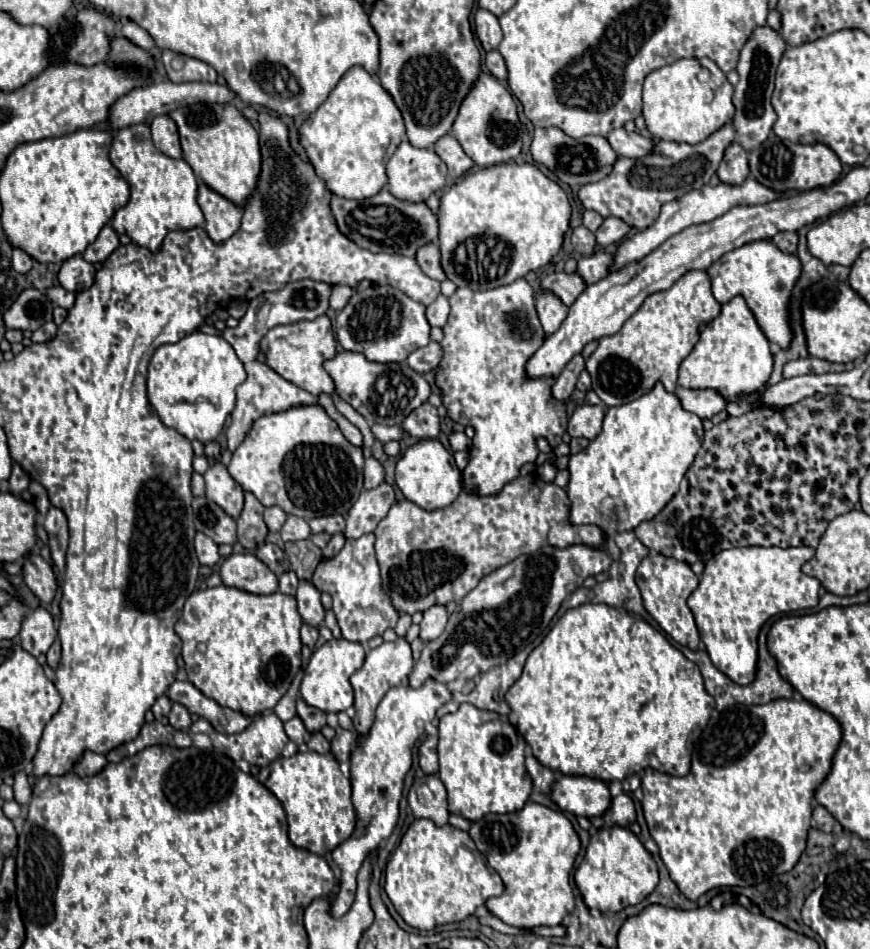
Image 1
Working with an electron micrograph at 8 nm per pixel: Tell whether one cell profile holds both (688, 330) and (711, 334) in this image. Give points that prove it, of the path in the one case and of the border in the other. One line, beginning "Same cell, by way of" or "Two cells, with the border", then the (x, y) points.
Two cells, with the border (677, 387), (681, 362), (687, 358), (693, 346), (699, 340), (702, 327), (705, 327), (707, 322), (719, 316), (722, 305)

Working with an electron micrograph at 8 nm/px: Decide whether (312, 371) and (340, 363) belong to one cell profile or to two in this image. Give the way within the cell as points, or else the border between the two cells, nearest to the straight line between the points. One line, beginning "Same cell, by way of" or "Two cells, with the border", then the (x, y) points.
Two cells, with the border (338, 352), (330, 360), (323, 362), (323, 368), (325, 368), (327, 374), (331, 376), (331, 380), (333, 380), (335, 394), (361, 414)

